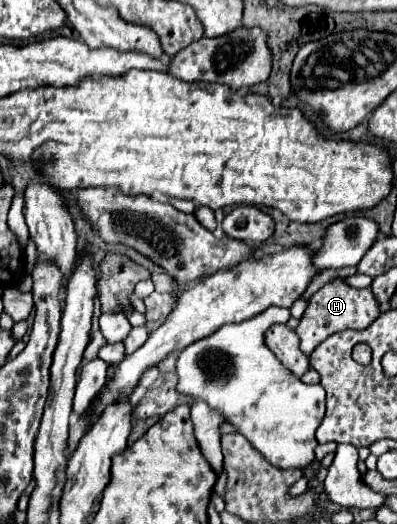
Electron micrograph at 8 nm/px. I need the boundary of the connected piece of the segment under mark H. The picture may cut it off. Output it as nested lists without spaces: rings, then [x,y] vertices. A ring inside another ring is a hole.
[[[336,278],[310,298],[310,304],[308,304],[304,316],[300,318],[298,328],[296,328],[296,334],[300,338],[300,350],[306,356],[310,356],[314,352],[314,348],[324,338],[328,338],[328,336],[332,336],[336,332],[342,332],[342,330],[364,330],[378,316],[380,316],[380,306],[378,306],[378,302],[376,302],[370,288],[356,290],[356,288],[346,286],[340,278]]]

